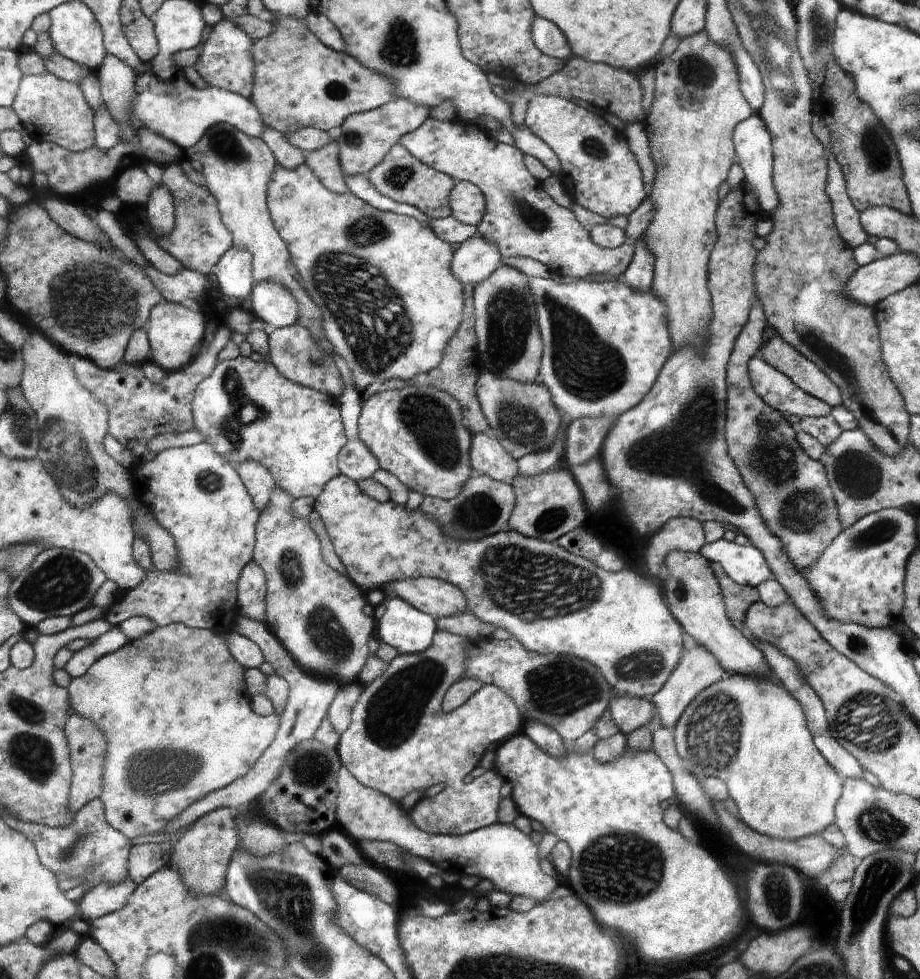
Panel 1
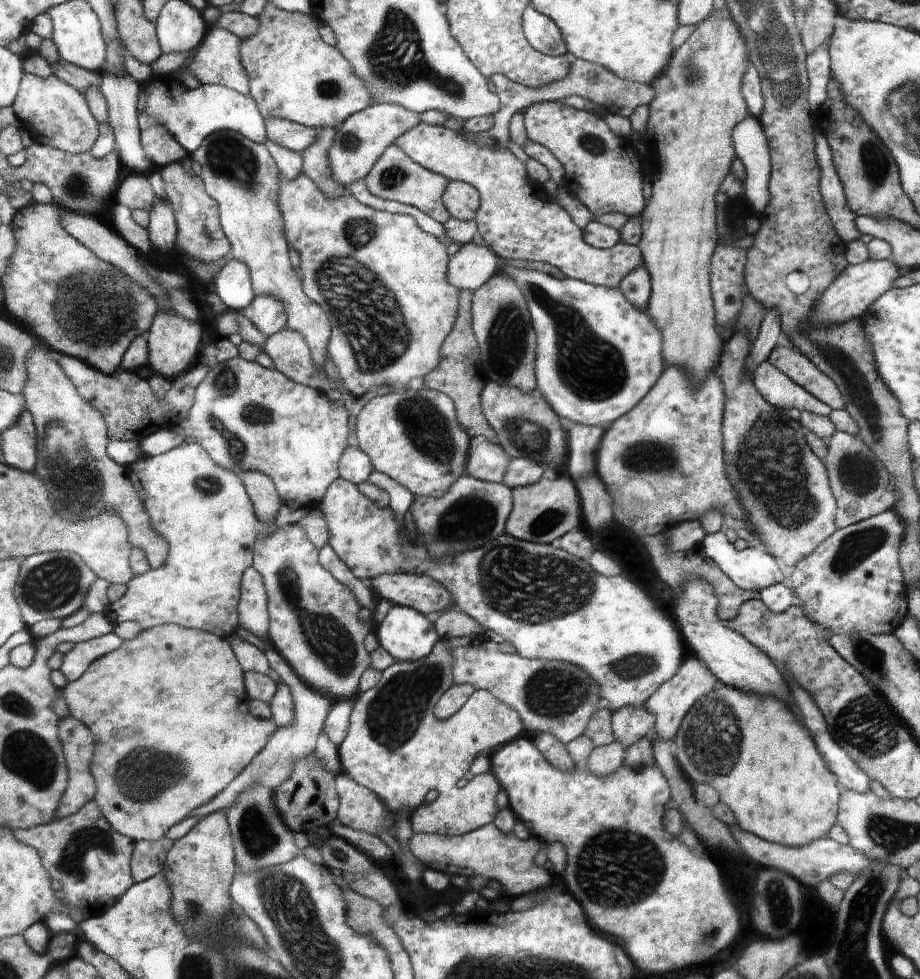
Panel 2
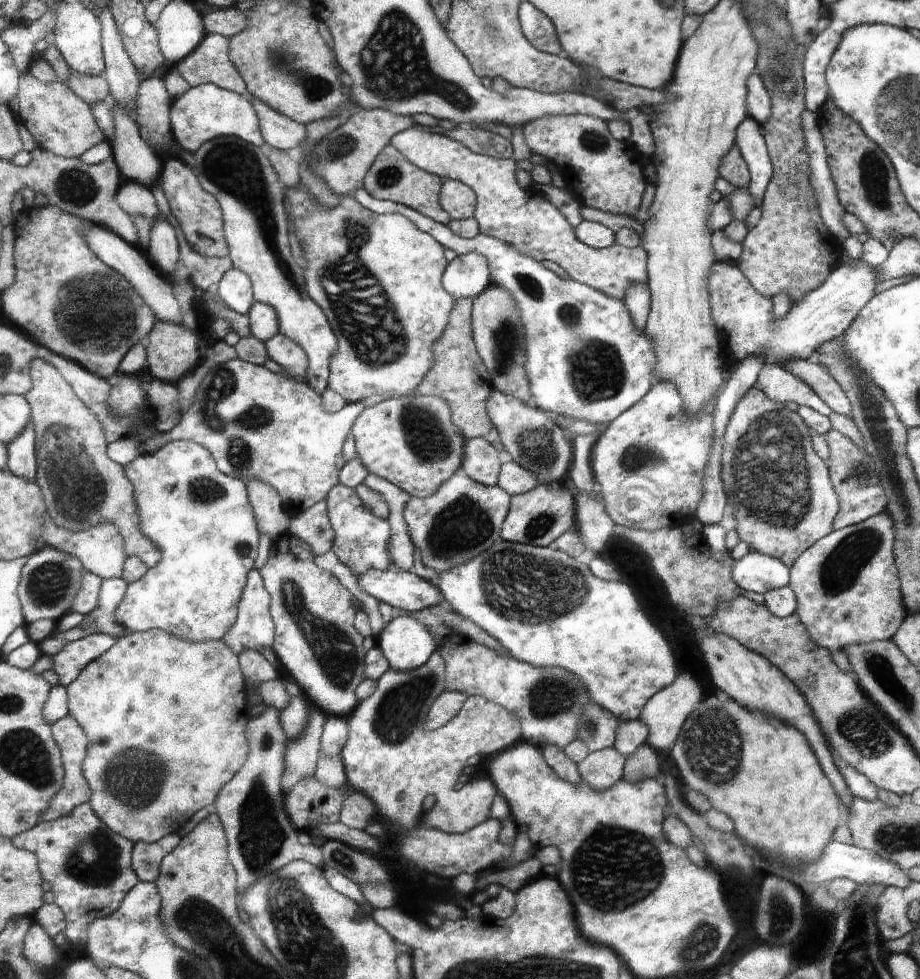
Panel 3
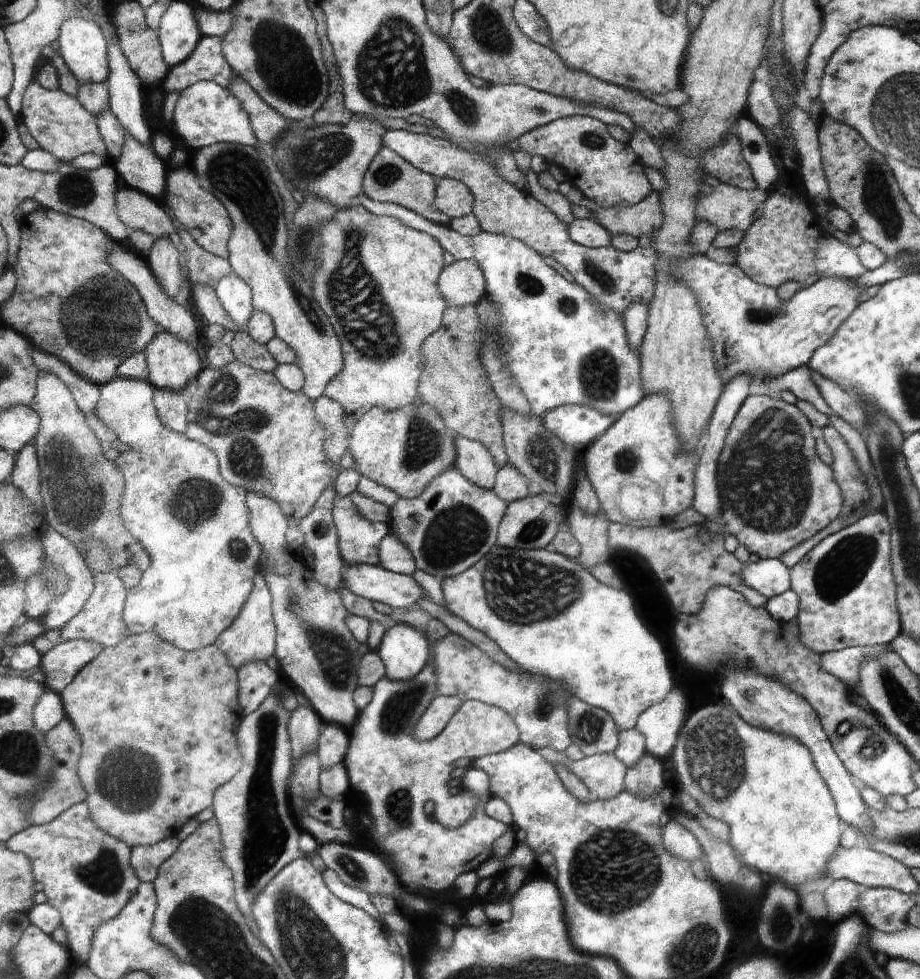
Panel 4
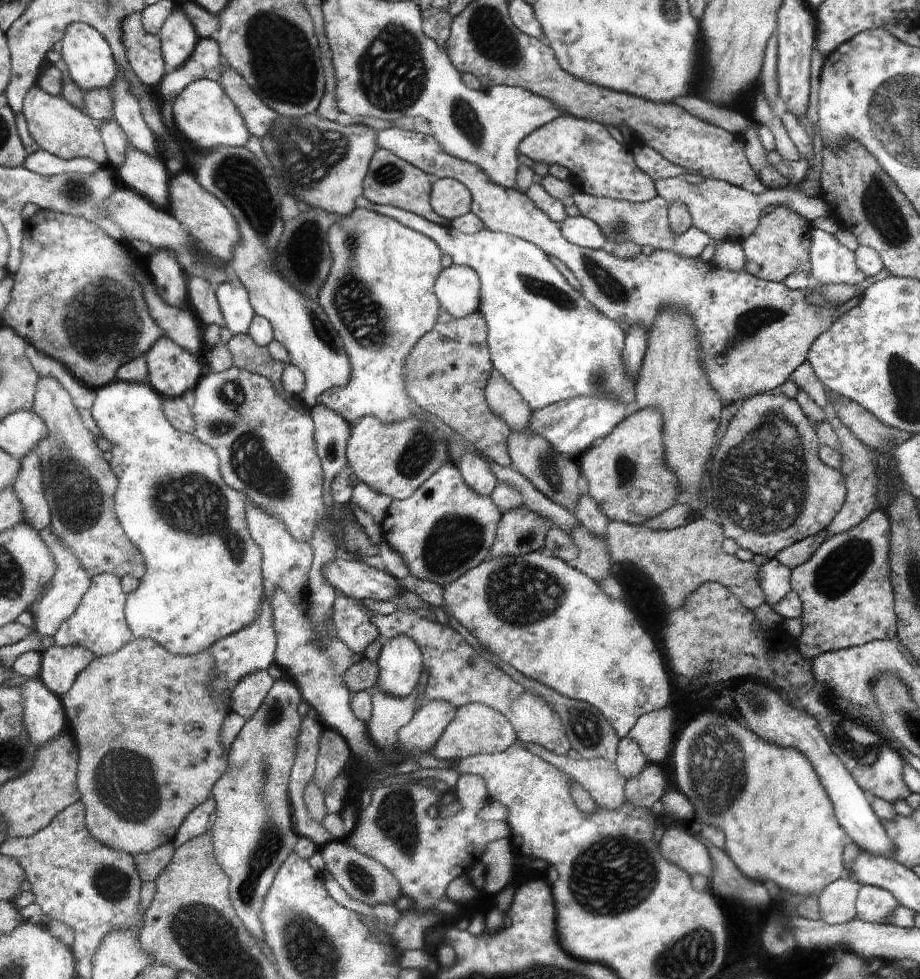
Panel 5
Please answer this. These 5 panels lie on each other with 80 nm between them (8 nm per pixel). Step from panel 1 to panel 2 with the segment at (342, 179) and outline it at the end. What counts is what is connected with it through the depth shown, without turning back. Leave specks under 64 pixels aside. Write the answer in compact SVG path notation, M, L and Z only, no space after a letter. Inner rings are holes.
M324 127L318 129L315 141L301 152L303 167L301 172L310 177L314 184L333 199L350 194L347 187L340 184L332 174L328 160L328 149L335 139L337 128Z

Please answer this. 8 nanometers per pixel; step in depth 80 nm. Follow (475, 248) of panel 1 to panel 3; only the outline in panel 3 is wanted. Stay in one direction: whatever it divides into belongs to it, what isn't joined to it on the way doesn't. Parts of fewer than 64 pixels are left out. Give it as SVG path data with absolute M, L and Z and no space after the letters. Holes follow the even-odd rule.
M467 252L448 263L442 278L443 287L454 297L473 299L492 283L489 260L477 252Z

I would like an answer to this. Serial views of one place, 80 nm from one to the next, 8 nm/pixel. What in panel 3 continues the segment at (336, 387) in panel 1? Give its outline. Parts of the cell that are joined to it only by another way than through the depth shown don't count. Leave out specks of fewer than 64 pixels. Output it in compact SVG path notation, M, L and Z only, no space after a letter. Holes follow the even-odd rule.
M278 332L269 338L264 344L270 359L283 368L288 377L307 378L307 354L294 339Z

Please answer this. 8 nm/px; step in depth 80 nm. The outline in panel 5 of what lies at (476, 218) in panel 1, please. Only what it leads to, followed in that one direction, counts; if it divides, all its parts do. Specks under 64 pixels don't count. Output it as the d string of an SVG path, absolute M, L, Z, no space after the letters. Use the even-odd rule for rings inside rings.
M439 178L435 182L431 195L435 211L449 221L471 212L473 196L467 185L459 180Z

